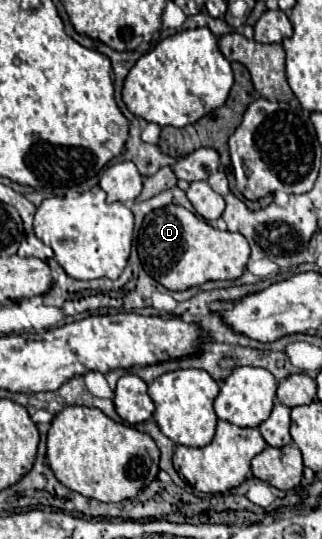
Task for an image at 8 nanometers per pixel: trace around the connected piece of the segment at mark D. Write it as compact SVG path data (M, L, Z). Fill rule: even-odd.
M164 206L146 214L138 232L138 256L144 270L168 290L188 290L208 280L236 280L244 274L250 256L248 240L236 232L222 232L212 228L200 216L184 206ZM168 268L182 268L182 272L168 272Z

